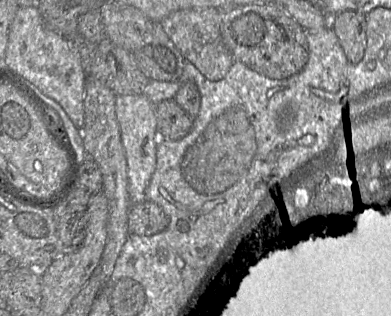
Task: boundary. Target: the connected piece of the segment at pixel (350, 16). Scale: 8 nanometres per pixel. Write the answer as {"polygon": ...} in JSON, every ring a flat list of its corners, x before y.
{"polygon":[[346,10,331,16,333,28,348,61,358,64,367,45,366,15,353,10]]}

